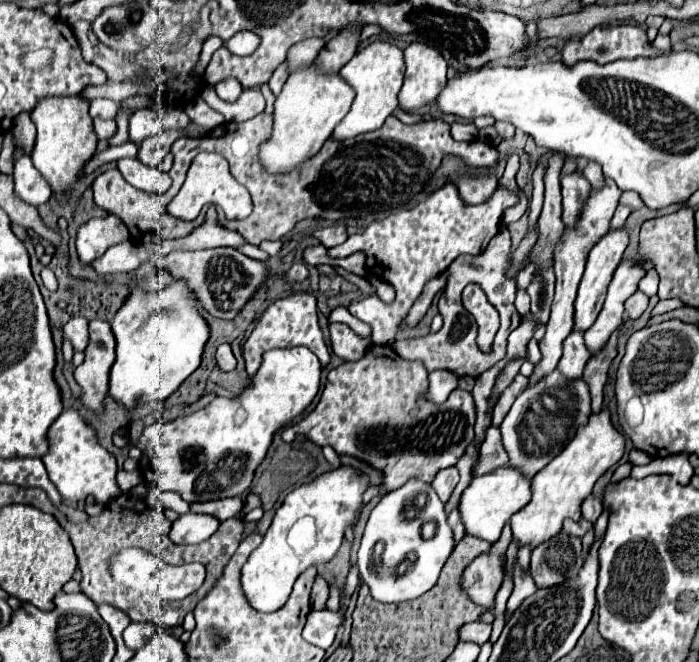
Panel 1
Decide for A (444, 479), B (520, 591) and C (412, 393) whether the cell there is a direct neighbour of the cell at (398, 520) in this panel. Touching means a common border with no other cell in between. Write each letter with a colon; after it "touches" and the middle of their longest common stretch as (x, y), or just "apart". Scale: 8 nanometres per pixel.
A: touches (437, 494)
B: apart
C: touches (405, 482)

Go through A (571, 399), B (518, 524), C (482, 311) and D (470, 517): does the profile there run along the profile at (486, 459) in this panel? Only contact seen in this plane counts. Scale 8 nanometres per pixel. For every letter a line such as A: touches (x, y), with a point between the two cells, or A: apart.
A: touches (504, 445)
B: apart
C: apart
D: touches (491, 470)

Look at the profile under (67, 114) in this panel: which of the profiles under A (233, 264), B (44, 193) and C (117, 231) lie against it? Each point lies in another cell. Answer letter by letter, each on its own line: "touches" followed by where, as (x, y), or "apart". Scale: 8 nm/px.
A: apart
B: touches (41, 175)
C: apart

